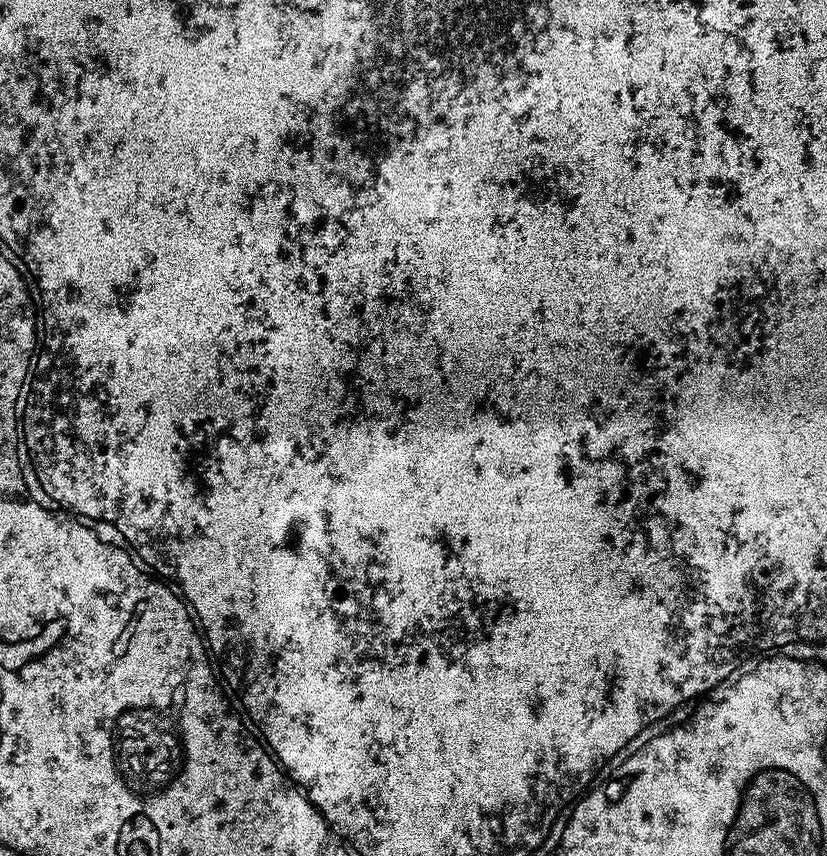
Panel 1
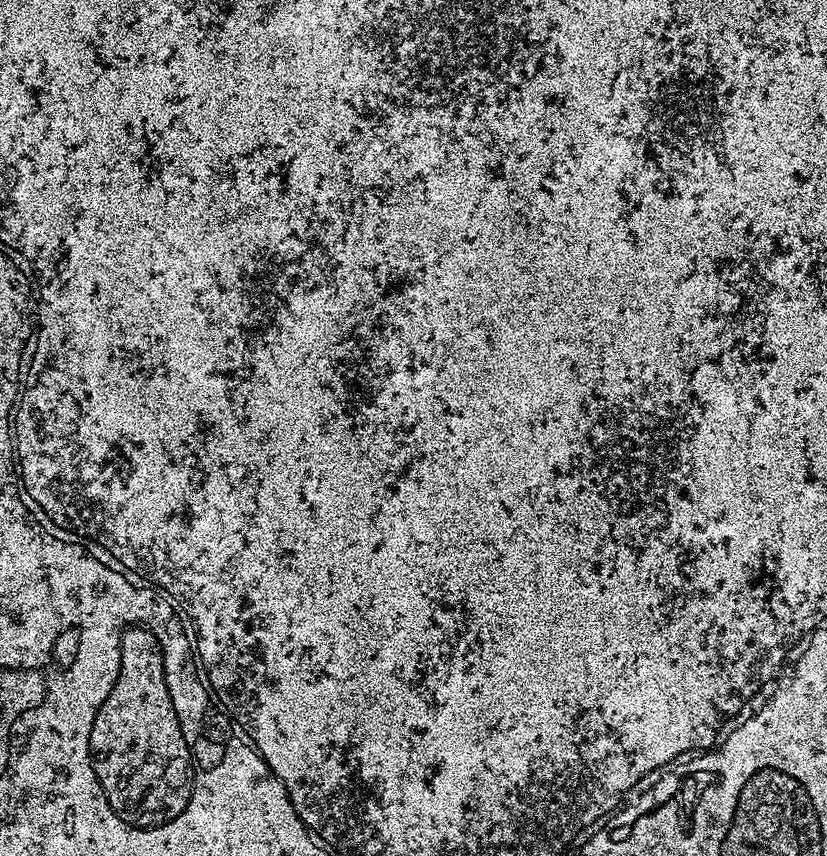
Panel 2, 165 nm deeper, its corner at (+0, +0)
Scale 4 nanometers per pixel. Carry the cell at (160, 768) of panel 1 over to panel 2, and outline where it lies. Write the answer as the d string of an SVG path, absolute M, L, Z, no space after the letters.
M129 624L121 632L120 673L114 682L114 690L110 690L94 718L90 746L94 774L102 786L104 797L122 822L133 824L138 830L162 830L168 828L168 824L176 824L176 820L192 808L192 796L196 796L196 784L200 784L200 756L196 756L196 744L188 740L188 728L184 728L180 708L176 708L176 696L172 696L164 640L160 640L152 627Z

